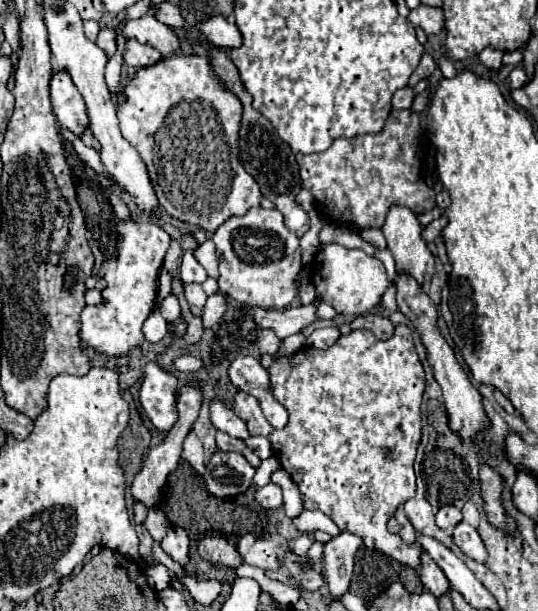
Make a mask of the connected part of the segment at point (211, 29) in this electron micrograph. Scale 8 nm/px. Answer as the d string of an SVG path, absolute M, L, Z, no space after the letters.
M211 17L209 21L199 25L199 31L217 47L239 47L241 43L241 35L239 29L235 27L235 23L231 19L223 19L223 17Z

